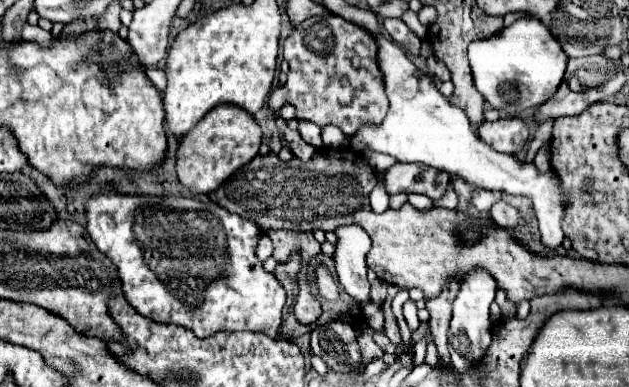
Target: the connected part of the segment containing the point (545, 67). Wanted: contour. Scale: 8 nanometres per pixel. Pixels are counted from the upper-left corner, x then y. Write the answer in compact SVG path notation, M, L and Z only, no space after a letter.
M522 17L514 21L510 27L504 27L498 31L498 35L492 35L490 39L478 39L470 43L468 47L468 59L470 59L470 69L474 75L474 85L476 89L484 95L486 103L500 111L504 117L516 117L524 109L534 109L542 105L546 99L554 95L558 89L564 71L566 71L566 53L560 49L558 41L552 37L552 33L534 17Z

